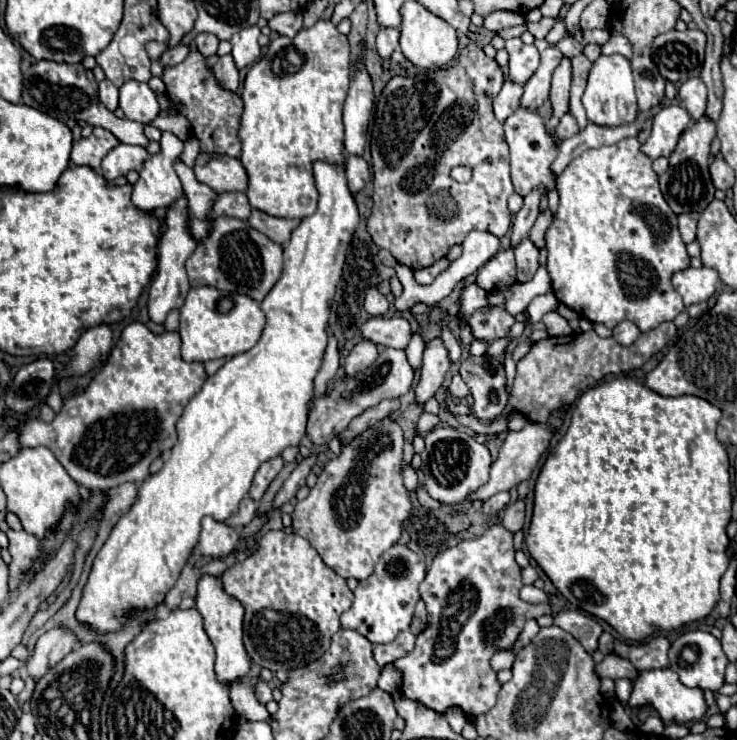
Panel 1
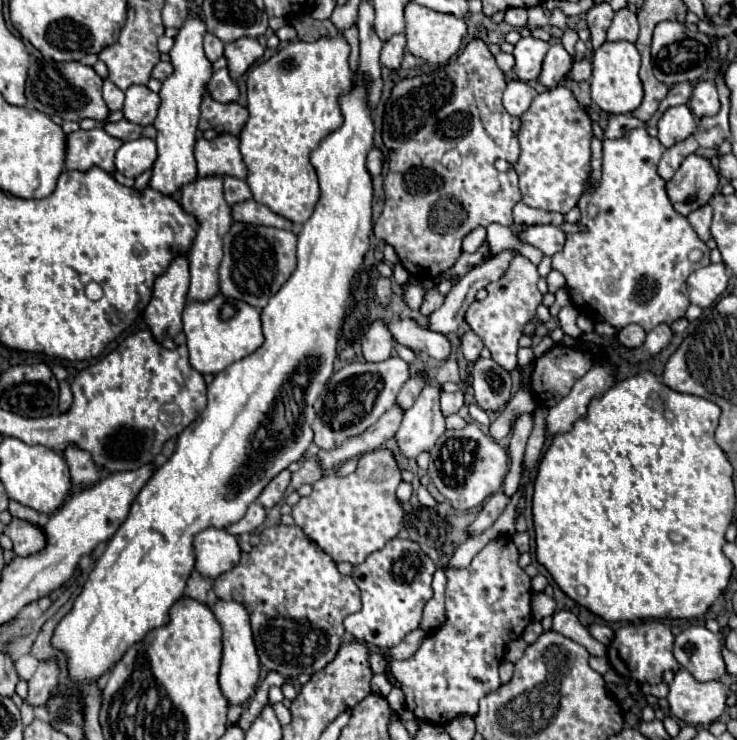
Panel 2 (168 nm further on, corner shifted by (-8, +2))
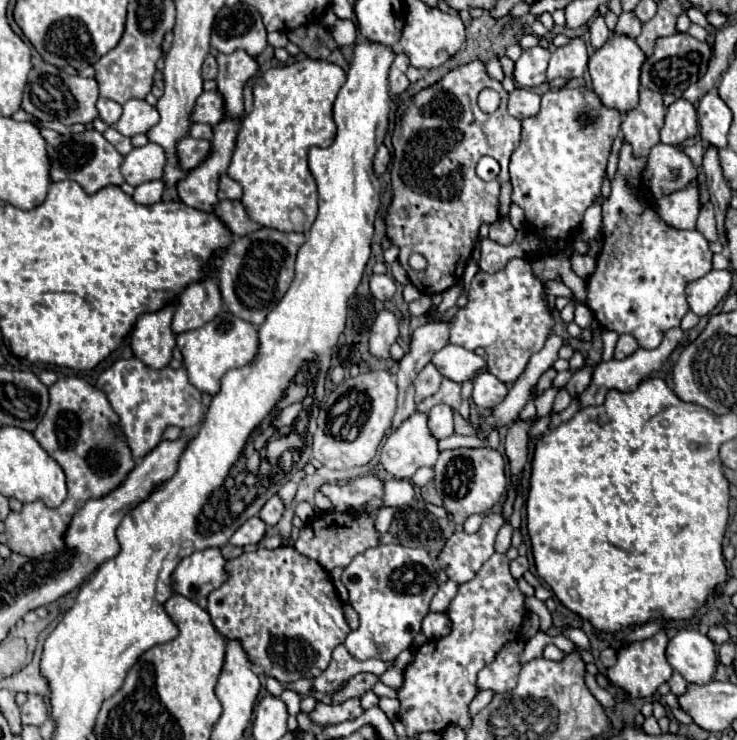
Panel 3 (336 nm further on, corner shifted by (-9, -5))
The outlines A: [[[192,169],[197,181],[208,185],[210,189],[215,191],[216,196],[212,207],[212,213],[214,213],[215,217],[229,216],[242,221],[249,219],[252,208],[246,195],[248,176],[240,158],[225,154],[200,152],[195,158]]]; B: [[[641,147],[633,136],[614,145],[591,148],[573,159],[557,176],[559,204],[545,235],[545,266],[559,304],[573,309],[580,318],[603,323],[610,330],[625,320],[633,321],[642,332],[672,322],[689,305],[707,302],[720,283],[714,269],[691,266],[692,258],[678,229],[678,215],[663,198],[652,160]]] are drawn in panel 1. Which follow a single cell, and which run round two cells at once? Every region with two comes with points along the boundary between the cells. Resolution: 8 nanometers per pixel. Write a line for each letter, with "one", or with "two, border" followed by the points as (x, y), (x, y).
A: two, border (245, 192), (226, 190), (216, 194)
B: two, border (690, 266), (677, 270), (670, 279), (674, 290), (682, 299), (685, 307)

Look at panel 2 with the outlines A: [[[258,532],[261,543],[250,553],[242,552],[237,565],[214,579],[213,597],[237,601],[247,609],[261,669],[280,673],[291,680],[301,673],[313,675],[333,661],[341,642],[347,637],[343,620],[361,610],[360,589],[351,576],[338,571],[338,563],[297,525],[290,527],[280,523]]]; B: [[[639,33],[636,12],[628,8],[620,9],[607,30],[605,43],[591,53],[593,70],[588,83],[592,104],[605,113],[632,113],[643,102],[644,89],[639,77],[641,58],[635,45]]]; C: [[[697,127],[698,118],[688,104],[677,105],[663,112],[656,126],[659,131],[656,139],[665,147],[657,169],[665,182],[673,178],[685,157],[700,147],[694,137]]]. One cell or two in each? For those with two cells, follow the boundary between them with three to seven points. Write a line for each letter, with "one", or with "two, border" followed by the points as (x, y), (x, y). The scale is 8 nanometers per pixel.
A: one
B: two, border (606, 40), (628, 40), (634, 44)
C: two, border (693, 136), (689, 135), (678, 143), (665, 148)

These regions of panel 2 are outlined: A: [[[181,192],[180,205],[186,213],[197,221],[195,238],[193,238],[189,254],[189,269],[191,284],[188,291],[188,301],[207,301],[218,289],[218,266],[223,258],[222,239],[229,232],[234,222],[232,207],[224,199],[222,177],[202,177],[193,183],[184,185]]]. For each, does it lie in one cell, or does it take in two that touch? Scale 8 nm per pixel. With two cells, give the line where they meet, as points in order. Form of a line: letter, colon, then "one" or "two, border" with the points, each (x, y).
A: one

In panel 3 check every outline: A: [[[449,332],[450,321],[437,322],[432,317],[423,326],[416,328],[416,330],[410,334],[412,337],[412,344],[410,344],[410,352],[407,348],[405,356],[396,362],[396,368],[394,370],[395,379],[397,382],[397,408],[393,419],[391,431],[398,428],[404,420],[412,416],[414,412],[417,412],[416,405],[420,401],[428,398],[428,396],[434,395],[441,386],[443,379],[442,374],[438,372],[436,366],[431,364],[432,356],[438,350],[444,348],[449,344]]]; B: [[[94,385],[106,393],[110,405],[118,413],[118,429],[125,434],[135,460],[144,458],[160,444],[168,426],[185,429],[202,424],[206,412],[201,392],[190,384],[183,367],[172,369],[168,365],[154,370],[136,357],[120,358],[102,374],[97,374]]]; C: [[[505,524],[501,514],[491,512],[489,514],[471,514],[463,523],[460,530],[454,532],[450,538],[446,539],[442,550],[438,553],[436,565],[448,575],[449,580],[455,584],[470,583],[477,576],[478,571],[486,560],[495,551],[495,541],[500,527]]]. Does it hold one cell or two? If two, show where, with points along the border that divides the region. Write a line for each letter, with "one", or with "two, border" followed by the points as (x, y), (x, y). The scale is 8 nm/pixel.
A: two, border (430, 363), (413, 380), (414, 399), (417, 402)
B: one
C: two, border (483, 515), (481, 524), (475, 532), (467, 533), (460, 529)

